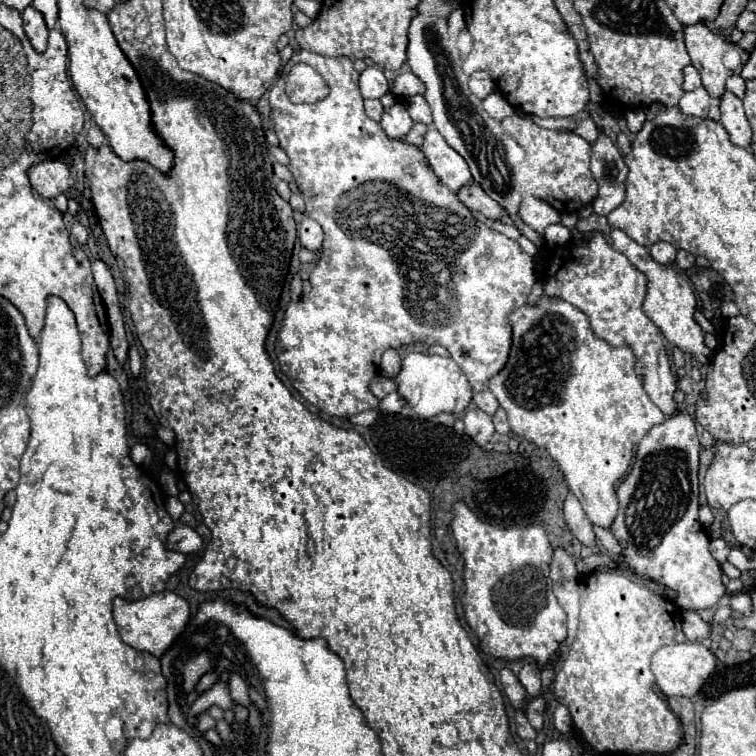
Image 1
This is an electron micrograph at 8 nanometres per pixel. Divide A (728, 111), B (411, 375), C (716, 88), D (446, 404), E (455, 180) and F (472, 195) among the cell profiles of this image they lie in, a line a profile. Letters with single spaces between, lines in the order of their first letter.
A
B D
C
E
F

